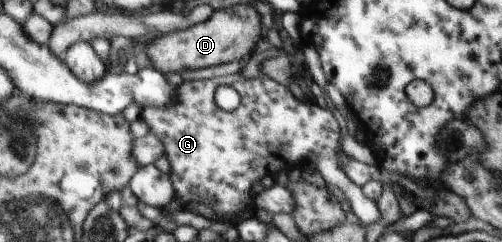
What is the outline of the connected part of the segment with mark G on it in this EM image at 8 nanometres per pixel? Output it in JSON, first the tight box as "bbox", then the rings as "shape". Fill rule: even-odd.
{"bbox":[130,72,380,225],"shape":[[[237,72],[234,75],[222,75],[220,77],[213,77],[212,79],[182,81],[182,83],[177,87],[178,91],[176,94],[176,99],[174,100],[174,103],[172,105],[169,105],[168,107],[147,106],[141,111],[140,116],[149,123],[149,126],[152,128],[151,133],[156,134],[158,137],[161,137],[164,140],[164,143],[166,144],[165,156],[169,157],[169,160],[171,161],[172,172],[171,174],[167,174],[162,171],[157,165],[147,165],[144,167],[141,166],[141,168],[137,171],[136,176],[132,178],[132,182],[130,183],[130,188],[135,196],[137,196],[139,201],[158,209],[165,209],[165,206],[169,206],[171,202],[177,202],[177,200],[179,200],[179,202],[177,202],[178,205],[182,208],[195,203],[203,203],[209,206],[215,206],[216,204],[217,208],[214,209],[214,211],[217,214],[217,217],[220,219],[234,216],[246,217],[249,206],[251,204],[251,200],[249,198],[249,192],[251,192],[251,184],[253,184],[253,182],[259,182],[259,180],[261,180],[261,178],[263,178],[265,174],[277,174],[277,172],[280,172],[281,176],[283,176],[284,173],[289,171],[291,168],[297,167],[299,164],[301,164],[301,160],[303,160],[303,156],[305,156],[306,162],[303,163],[303,165],[313,164],[314,169],[319,170],[319,174],[321,174],[327,186],[329,184],[336,186],[337,188],[339,188],[339,190],[341,190],[341,192],[343,192],[346,200],[348,200],[349,204],[351,204],[351,211],[358,218],[359,222],[361,222],[363,225],[368,225],[376,223],[380,219],[380,212],[377,208],[376,202],[372,199],[367,198],[367,196],[365,196],[365,194],[361,191],[361,187],[353,184],[349,180],[348,175],[339,170],[339,164],[337,164],[337,154],[335,154],[335,148],[337,148],[337,144],[339,144],[339,134],[341,134],[341,132],[339,132],[337,120],[333,118],[333,114],[331,114],[329,110],[317,108],[317,105],[314,105],[313,103],[303,104],[303,102],[297,101],[282,84],[279,84],[278,82],[275,82],[274,80],[271,80],[265,76],[262,76],[261,78],[257,77],[256,79],[245,80],[245,78],[243,78],[243,76],[241,76],[241,74]],[[222,84],[231,85],[233,86],[233,88],[236,88],[239,91],[242,101],[241,106],[239,106],[238,109],[235,109],[234,111],[226,111],[217,104],[215,91]]]}

